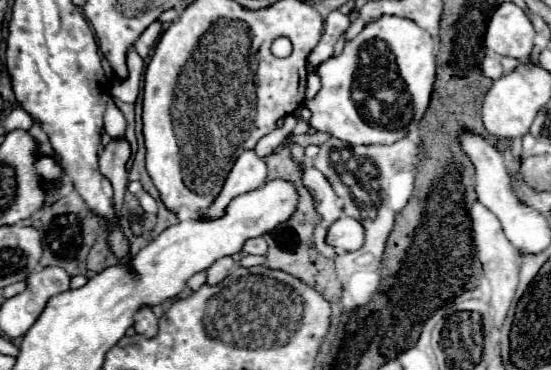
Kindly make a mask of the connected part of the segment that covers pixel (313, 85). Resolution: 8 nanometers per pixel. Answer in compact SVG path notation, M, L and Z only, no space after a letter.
M307 65L307 97L311 99L321 87L321 81L319 81L319 75L317 75L317 69L313 69L313 65Z

